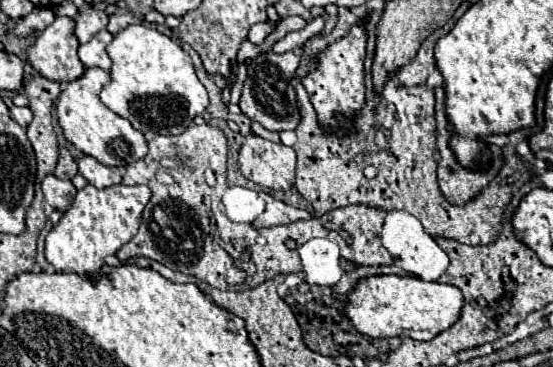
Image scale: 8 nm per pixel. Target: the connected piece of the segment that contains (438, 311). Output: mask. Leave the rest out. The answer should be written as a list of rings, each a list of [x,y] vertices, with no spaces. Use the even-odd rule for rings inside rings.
[[[377,275],[363,279],[351,291],[347,299],[347,317],[355,329],[369,337],[411,337],[417,341],[429,341],[441,331],[449,329],[461,315],[463,295],[457,287],[447,283],[427,283],[419,277]]]

